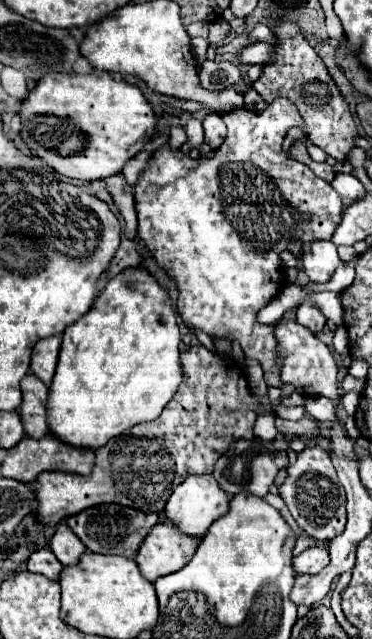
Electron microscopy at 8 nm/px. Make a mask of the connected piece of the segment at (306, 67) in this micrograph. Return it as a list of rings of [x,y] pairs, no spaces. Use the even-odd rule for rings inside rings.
[[[278,19],[274,25],[274,35],[276,35],[276,45],[274,45],[276,57],[264,65],[260,79],[252,83],[252,87],[268,103],[272,103],[276,97],[290,99],[298,107],[304,119],[304,133],[308,135],[308,139],[316,147],[324,149],[332,159],[344,161],[348,151],[354,147],[354,135],[356,135],[356,123],[352,119],[348,103],[340,95],[336,83],[328,75],[326,65],[308,45],[296,23]]]

